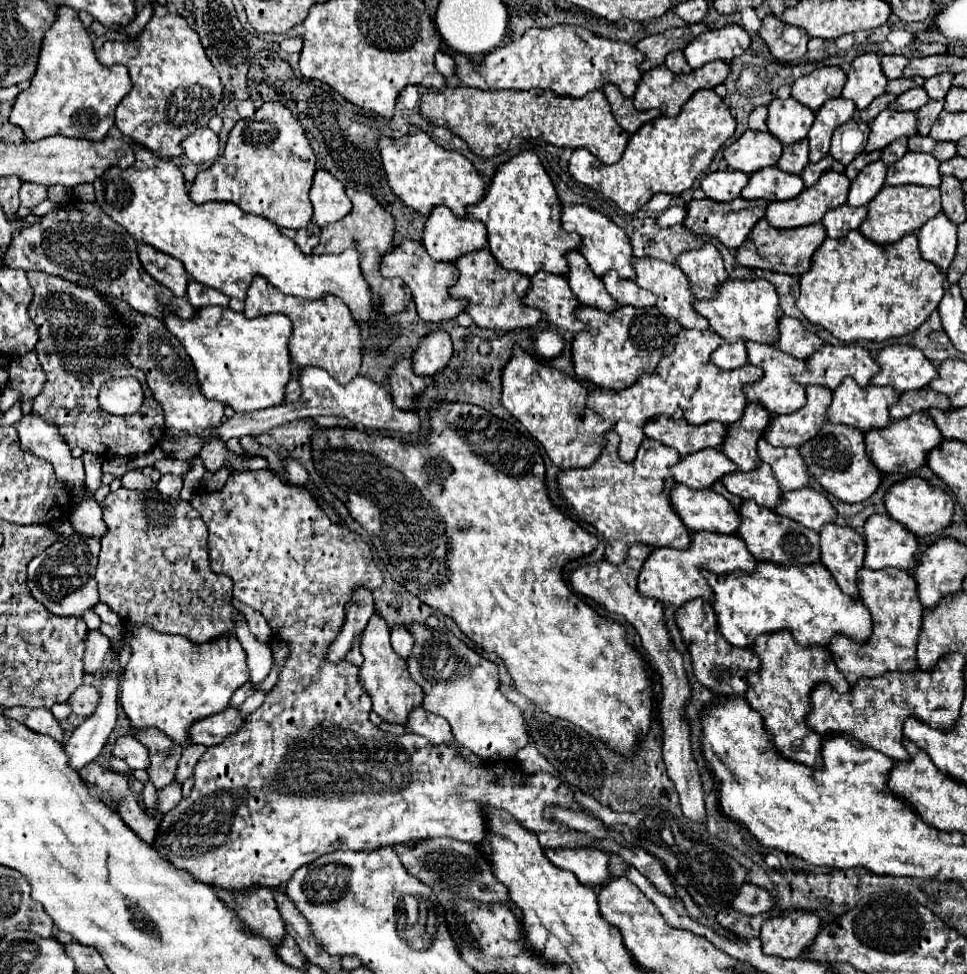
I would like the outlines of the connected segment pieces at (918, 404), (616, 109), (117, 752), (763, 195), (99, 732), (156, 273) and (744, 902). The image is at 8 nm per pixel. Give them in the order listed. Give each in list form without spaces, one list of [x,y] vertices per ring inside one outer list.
[[[920,389],[920,391],[908,391],[900,395],[900,401],[890,407],[892,419],[904,419],[912,413],[924,413],[928,409],[940,409],[940,411],[950,411],[950,399],[942,393],[936,393],[932,389]]]
[[[608,83],[604,89],[604,95],[608,99],[608,103],[612,105],[612,115],[616,117],[618,125],[626,131],[626,133],[636,133],[644,123],[656,119],[660,113],[656,109],[650,109],[650,111],[636,111],[632,101],[628,97],[624,97],[620,93],[620,89],[612,83]]]
[[[126,735],[120,737],[114,747],[112,747],[112,755],[126,761],[130,769],[146,769],[150,759],[148,759],[148,749],[144,745],[140,745],[134,737]]]
[[[766,167],[756,171],[748,185],[742,189],[744,199],[766,199],[766,201],[788,201],[804,191],[800,175],[788,175],[778,167]]]
[[[114,657],[114,661],[110,661],[106,669],[108,669],[108,673],[104,675],[102,685],[100,685],[100,701],[98,701],[96,711],[80,727],[76,727],[76,731],[72,733],[72,737],[68,739],[68,743],[64,745],[66,755],[70,759],[70,765],[76,771],[82,769],[82,767],[86,767],[90,761],[94,761],[102,753],[102,749],[104,749],[104,745],[106,745],[112,729],[116,727],[116,717],[118,717],[118,675],[122,671],[122,667],[118,663],[118,657]]]
[[[140,245],[138,257],[140,257],[142,267],[148,271],[148,275],[152,279],[156,279],[160,285],[168,287],[176,297],[186,295],[188,273],[184,271],[184,267],[178,259],[172,259],[170,255],[164,255],[162,251],[156,251],[150,245]]]
[[[744,883],[740,887],[740,893],[732,901],[732,909],[746,913],[746,915],[760,915],[768,913],[776,907],[776,899],[762,887],[756,887],[752,883]]]

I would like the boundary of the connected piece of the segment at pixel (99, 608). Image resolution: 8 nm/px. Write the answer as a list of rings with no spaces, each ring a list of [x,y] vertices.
[[[98,601],[96,605],[94,605],[94,611],[96,611],[96,615],[102,619],[102,623],[108,623],[108,625],[118,625],[120,623],[120,615],[116,615],[106,603],[102,603],[102,601]]]

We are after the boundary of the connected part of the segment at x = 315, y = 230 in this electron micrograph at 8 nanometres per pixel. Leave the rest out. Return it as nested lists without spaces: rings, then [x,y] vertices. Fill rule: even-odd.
[[[310,223],[304,229],[282,229],[282,233],[288,235],[290,239],[294,239],[296,245],[302,249],[302,253],[312,253],[312,249],[320,241],[320,227],[314,223]]]

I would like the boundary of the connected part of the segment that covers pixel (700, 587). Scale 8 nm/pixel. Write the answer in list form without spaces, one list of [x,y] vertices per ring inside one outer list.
[[[698,531],[690,535],[690,547],[686,551],[670,549],[670,547],[654,547],[650,557],[646,559],[640,577],[638,577],[638,591],[646,597],[658,599],[662,603],[680,607],[686,601],[692,601],[696,597],[714,603],[712,591],[708,591],[708,583],[702,577],[702,571],[710,571],[716,575],[728,575],[734,571],[752,573],[756,569],[756,559],[746,549],[744,539],[738,535],[722,535],[722,533],[708,533]]]

